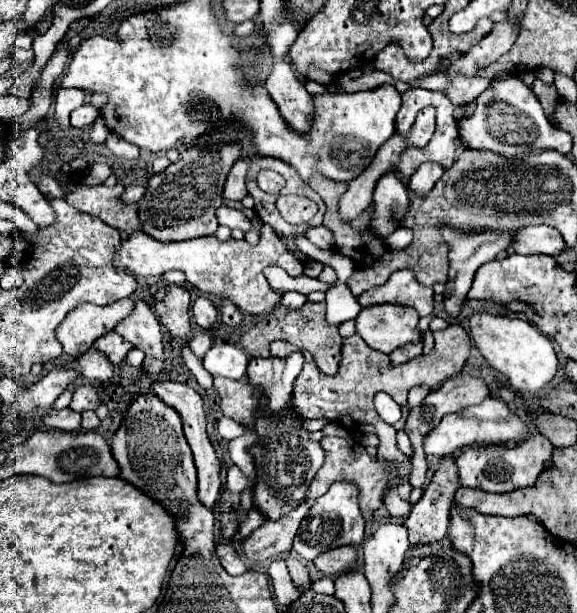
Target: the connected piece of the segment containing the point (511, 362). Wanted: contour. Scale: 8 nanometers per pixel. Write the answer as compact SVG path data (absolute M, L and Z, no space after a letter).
M474 312L470 316L470 336L474 338L478 352L486 358L486 362L500 374L504 374L510 386L522 394L540 394L540 390L556 374L558 360L550 340L526 320L512 316L496 316L490 312Z

